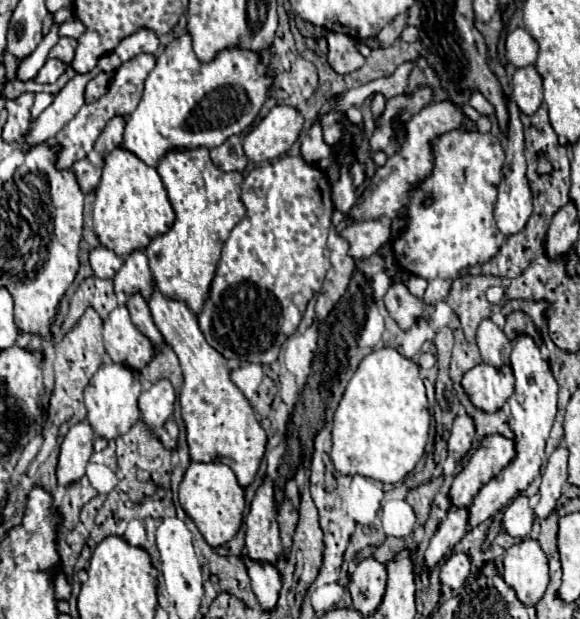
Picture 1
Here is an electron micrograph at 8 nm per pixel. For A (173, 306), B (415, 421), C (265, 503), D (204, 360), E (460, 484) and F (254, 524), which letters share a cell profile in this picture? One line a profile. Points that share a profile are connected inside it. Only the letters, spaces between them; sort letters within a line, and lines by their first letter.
A D
B
C F
E

